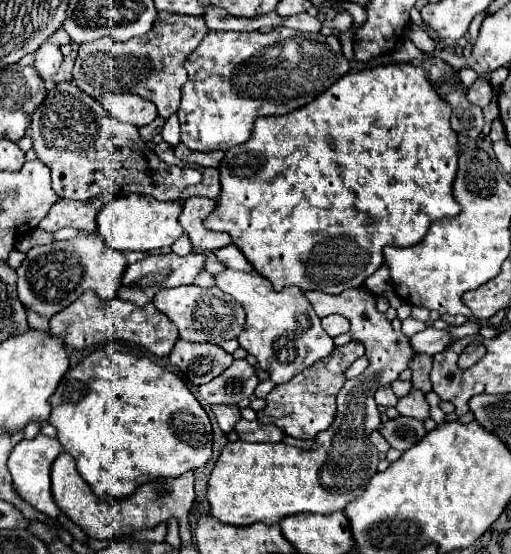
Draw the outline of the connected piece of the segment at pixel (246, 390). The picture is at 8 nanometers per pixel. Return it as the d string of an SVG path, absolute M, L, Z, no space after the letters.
M235 360L221 376L199 386L199 394L207 404L233 406L251 398L259 378L247 360Z

